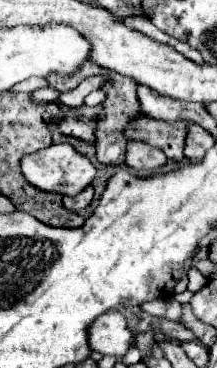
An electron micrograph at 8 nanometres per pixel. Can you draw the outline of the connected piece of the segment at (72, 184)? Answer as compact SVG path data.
M68 143L62 145L50 145L46 149L40 149L36 153L24 155L22 157L22 175L26 177L26 181L42 191L54 191L60 195L78 195L84 187L88 187L96 175L94 165L90 163L88 157L80 155L74 147L70 147Z

